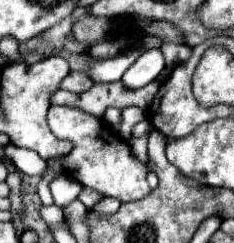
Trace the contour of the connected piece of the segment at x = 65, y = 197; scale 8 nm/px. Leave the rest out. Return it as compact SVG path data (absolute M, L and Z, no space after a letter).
M58 175L56 179L50 181L50 191L52 191L54 203L56 203L58 207L64 207L64 205L68 205L70 201L74 201L74 199L78 197L80 189L82 189L82 187L80 187L72 177L68 177L68 175Z

